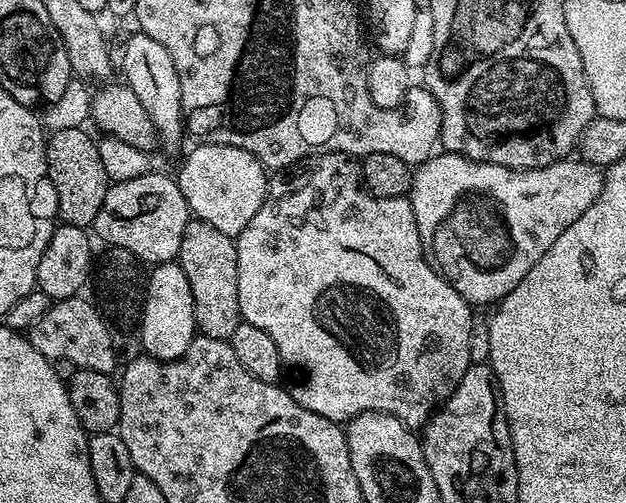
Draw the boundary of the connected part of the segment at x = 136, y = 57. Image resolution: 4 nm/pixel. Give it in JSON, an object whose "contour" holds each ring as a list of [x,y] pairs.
{"contour":[[[134,32],[122,50],[122,74],[126,77],[123,78],[125,85],[130,86],[132,92],[136,92],[148,116],[152,116],[159,143],[163,147],[176,145],[184,138],[184,123],[180,100],[180,76],[176,76],[176,68],[172,64],[172,56],[168,56],[168,48],[164,48],[160,40],[152,40],[152,36]]]}

